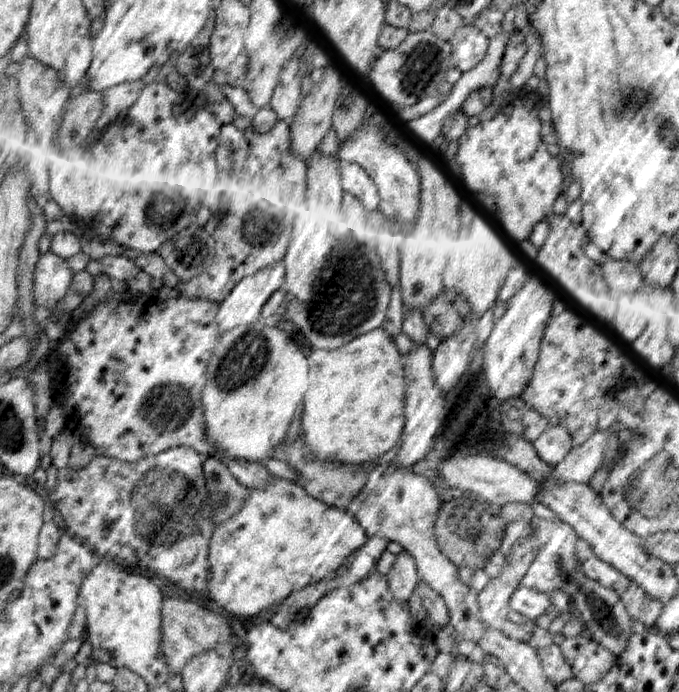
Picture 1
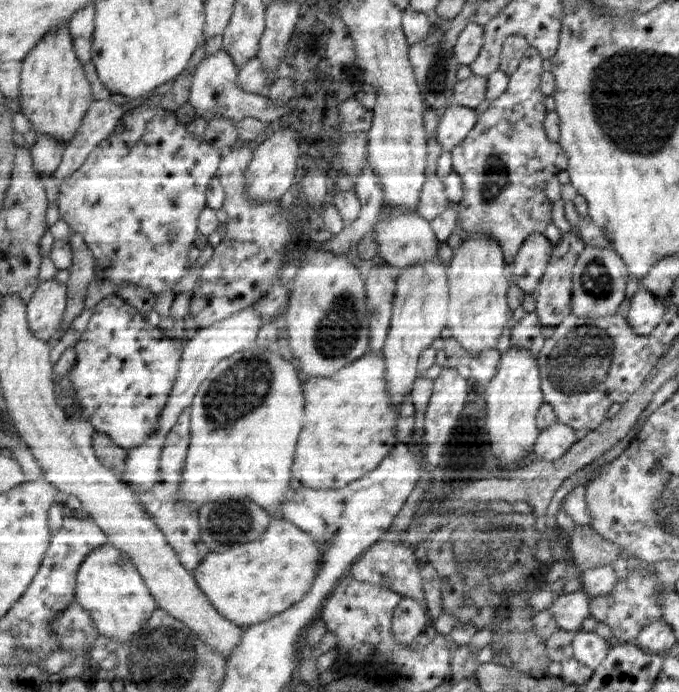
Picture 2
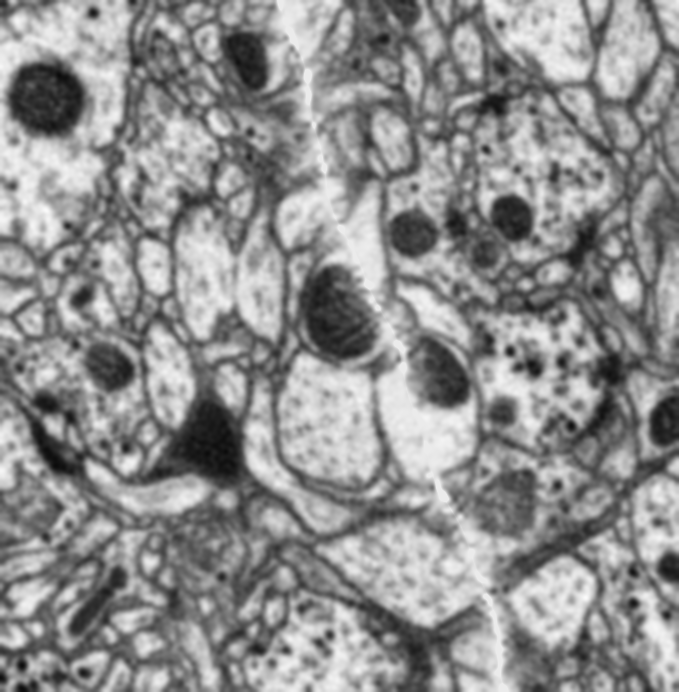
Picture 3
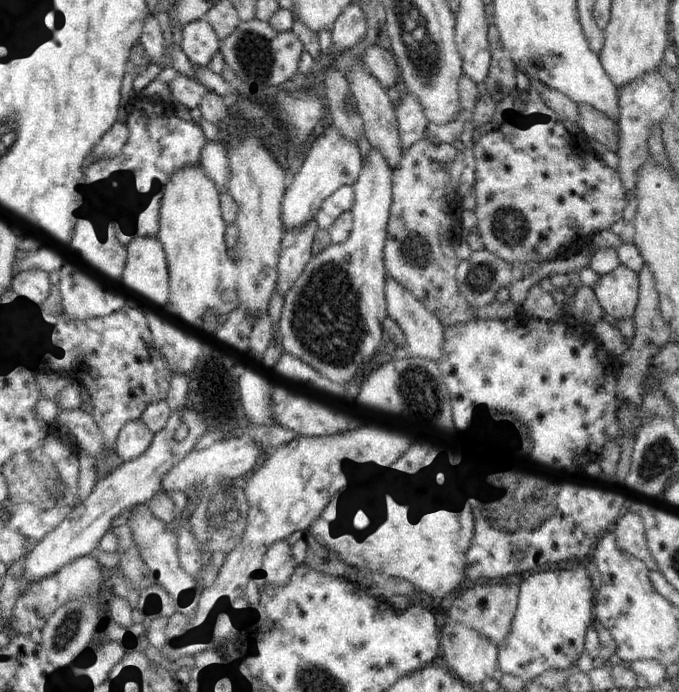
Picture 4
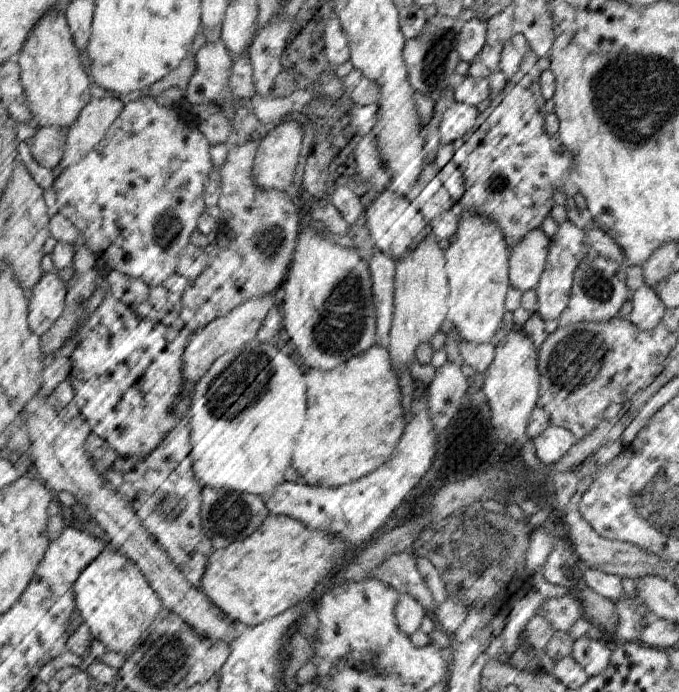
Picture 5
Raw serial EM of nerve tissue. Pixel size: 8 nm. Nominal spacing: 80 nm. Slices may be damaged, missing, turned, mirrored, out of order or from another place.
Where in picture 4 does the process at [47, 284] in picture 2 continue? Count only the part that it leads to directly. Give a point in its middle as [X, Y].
[618, 291]

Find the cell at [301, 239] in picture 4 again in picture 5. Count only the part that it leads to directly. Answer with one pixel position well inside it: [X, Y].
[381, 266]

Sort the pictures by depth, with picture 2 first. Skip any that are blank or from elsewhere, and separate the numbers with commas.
2, 5, 3, 1, 4

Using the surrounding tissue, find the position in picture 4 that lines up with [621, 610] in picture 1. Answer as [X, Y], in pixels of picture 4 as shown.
[57, 613]

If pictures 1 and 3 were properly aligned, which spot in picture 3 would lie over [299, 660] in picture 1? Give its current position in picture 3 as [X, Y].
[376, 671]

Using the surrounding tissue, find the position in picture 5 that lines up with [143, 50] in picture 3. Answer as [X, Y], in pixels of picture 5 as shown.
[537, 43]

